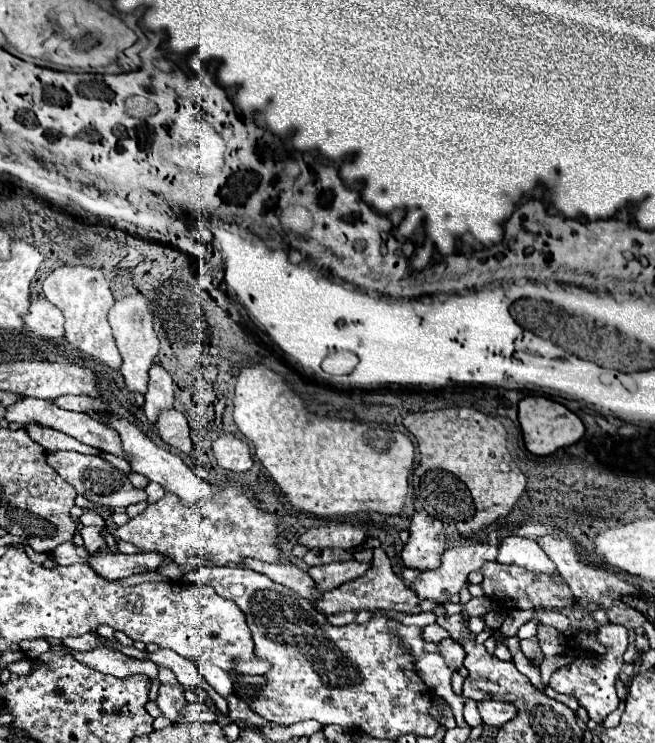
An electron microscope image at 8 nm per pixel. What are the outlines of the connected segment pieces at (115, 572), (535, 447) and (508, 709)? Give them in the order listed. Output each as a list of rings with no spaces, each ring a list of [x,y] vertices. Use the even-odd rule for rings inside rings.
[[[93,552],[87,564],[107,580],[121,580],[131,574],[139,574],[145,570],[157,570],[165,558],[157,552],[141,552],[141,554],[121,554],[121,552]]]
[[[527,396],[519,402],[519,424],[523,430],[523,440],[525,440],[527,450],[537,456],[549,456],[557,452],[559,448],[571,446],[579,442],[585,434],[585,426],[577,414],[567,410],[563,404],[543,398],[543,396]]]
[[[483,700],[483,702],[477,702],[477,708],[479,708],[479,714],[483,718],[483,724],[487,726],[503,726],[505,722],[509,722],[517,710],[513,704],[509,702],[499,702],[499,700]]]

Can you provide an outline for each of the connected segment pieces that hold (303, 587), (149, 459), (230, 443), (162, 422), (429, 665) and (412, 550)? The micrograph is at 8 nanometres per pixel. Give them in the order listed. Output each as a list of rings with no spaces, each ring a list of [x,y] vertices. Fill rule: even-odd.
[[[247,558],[245,566],[253,568],[255,572],[263,572],[271,580],[275,580],[277,584],[283,584],[283,586],[291,588],[293,592],[301,594],[303,598],[313,600],[315,582],[311,582],[311,576],[305,570],[301,570],[299,566],[289,564],[289,562],[271,564],[271,562],[261,562],[261,560],[253,560],[253,558]]]
[[[109,416],[105,422],[121,434],[121,442],[123,442],[127,454],[131,456],[129,464],[131,464],[133,472],[139,472],[139,474],[147,476],[149,480],[161,484],[167,492],[173,492],[175,496],[179,496],[181,502],[183,502],[185,506],[195,506],[195,504],[207,502],[209,498],[215,496],[217,490],[215,490],[209,482],[201,480],[201,478],[199,478],[199,476],[197,476],[197,474],[195,474],[195,472],[193,472],[193,470],[191,470],[191,468],[189,468],[189,466],[177,456],[177,454],[173,454],[173,452],[169,452],[169,450],[157,446],[155,442],[151,442],[151,440],[149,440],[149,438],[137,428],[137,426],[133,426],[133,424],[127,422],[127,420],[111,418],[111,416]]]
[[[231,434],[221,436],[213,442],[213,454],[219,466],[231,472],[245,472],[253,466],[249,444]]]
[[[167,410],[163,416],[159,416],[157,430],[159,430],[159,436],[167,444],[171,444],[173,448],[177,448],[189,456],[195,456],[195,446],[191,440],[191,428],[189,428],[187,418],[181,412]]]
[[[425,654],[421,660],[419,660],[419,676],[429,684],[433,686],[433,692],[441,698],[445,698],[449,704],[451,704],[451,710],[455,717],[456,723],[459,727],[466,727],[468,724],[463,717],[463,708],[465,700],[457,694],[453,694],[451,690],[451,676],[453,676],[453,670],[445,664],[443,656],[441,654]]]
[[[417,512],[411,520],[409,532],[409,542],[401,550],[403,564],[421,572],[435,570],[441,562],[441,554],[447,550],[443,522],[429,516],[427,512]]]

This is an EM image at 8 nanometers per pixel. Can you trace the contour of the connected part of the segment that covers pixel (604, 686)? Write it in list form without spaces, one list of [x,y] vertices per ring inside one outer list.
[[[613,622],[601,624],[595,634],[597,634],[597,640],[605,646],[605,654],[595,654],[591,650],[579,648],[579,652],[573,656],[569,666],[557,668],[553,672],[549,686],[555,692],[575,696],[579,700],[579,704],[583,708],[587,708],[593,722],[603,722],[607,718],[607,714],[611,714],[619,706],[615,682],[617,682],[619,670],[623,666],[623,654],[629,646],[629,640],[627,640],[627,628],[621,624],[613,624]]]

